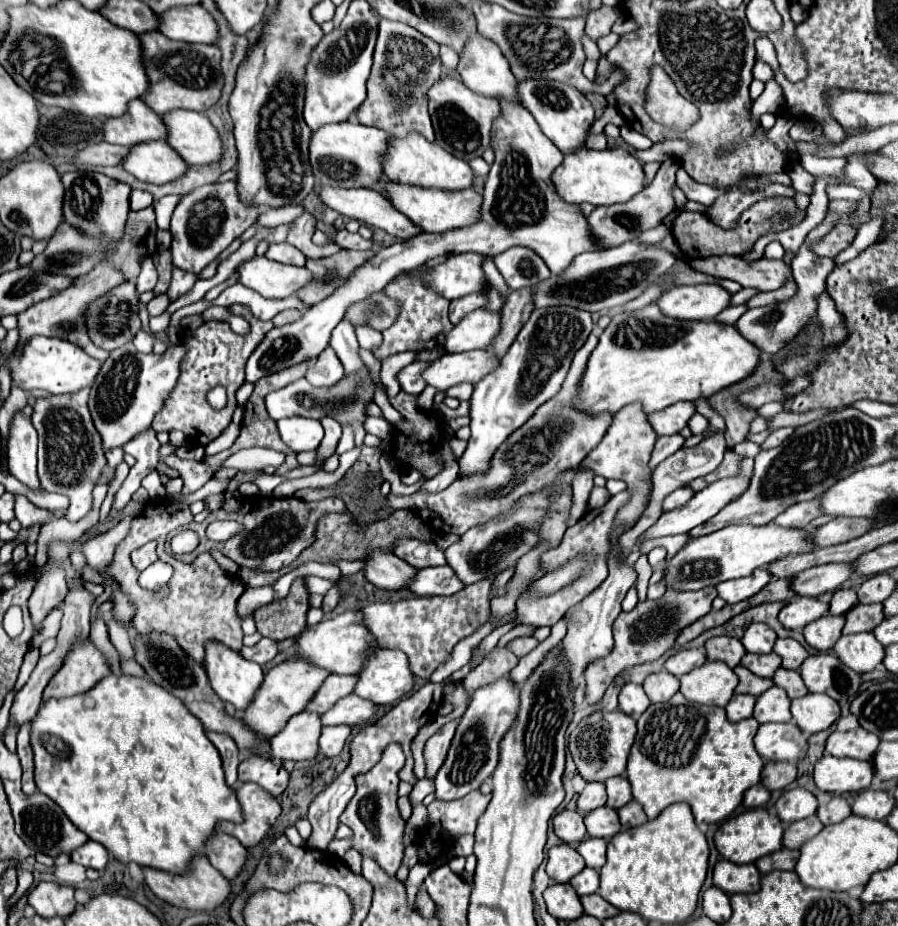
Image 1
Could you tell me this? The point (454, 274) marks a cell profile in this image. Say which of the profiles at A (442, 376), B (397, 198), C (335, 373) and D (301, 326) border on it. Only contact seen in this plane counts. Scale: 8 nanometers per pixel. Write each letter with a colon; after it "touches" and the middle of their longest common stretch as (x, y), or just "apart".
A: apart
B: apart
C: apart
D: touches (467, 252)

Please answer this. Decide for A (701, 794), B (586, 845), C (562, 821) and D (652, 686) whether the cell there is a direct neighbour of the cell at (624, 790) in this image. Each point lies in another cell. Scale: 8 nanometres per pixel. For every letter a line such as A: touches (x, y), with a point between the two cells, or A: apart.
A: touches (630, 786)
B: apart
C: apart
D: apart

